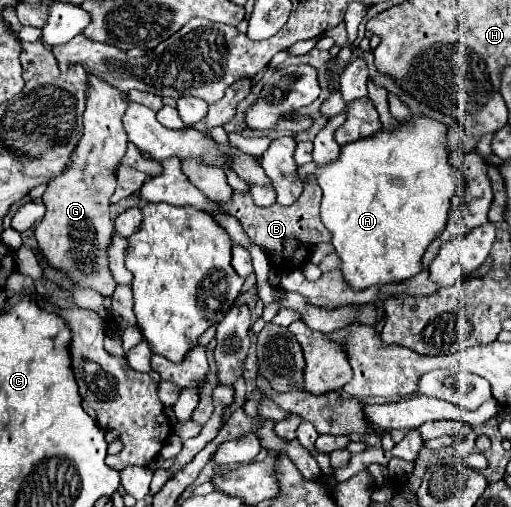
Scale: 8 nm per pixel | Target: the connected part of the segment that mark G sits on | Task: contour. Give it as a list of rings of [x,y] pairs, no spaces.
[[[88,74],[84,136],[74,150],[72,166],[62,176],[50,180],[48,190],[42,196],[46,214],[34,228],[38,246],[52,268],[66,274],[76,286],[92,288],[108,298],[118,286],[108,268],[108,250],[114,236],[110,196],[116,188],[114,172],[128,144],[126,130],[122,130],[126,108],[128,102],[124,92],[118,92],[118,88],[106,84],[106,80]]]

